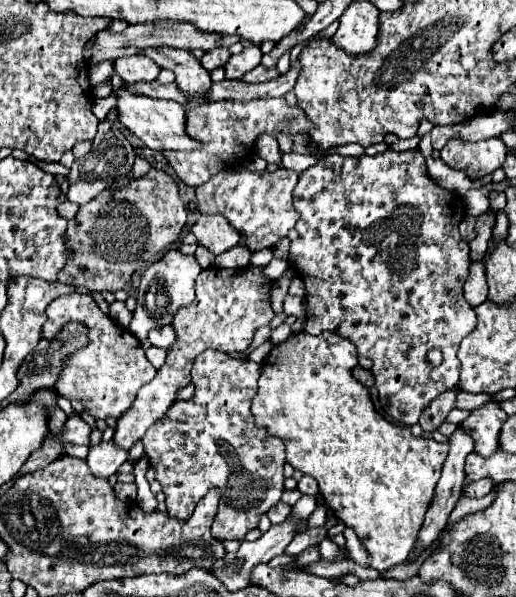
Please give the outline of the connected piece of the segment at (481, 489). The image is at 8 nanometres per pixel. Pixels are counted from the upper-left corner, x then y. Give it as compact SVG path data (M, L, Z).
M481 479L479 483L471 483L469 487L465 487L463 493L467 497L485 497L493 487L495 487L495 483L491 479Z

